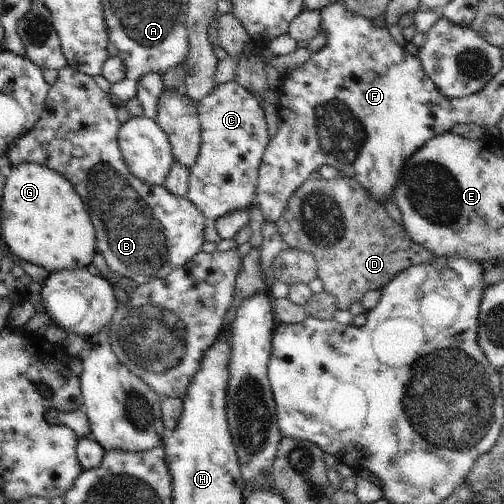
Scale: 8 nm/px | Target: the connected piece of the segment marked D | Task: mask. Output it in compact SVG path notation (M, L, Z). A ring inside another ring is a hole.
M344 174L329 180L305 180L288 199L276 225L286 247L314 255L323 290L335 296L340 310L360 301L368 290L382 290L400 271L437 259L414 242L355 178Z

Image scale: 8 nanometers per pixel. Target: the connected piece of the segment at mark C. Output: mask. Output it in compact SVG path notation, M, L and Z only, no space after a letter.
M234 80L218 85L196 104L202 131L201 145L189 170L189 189L185 197L208 221L250 209L256 202L260 165L271 140L260 103Z

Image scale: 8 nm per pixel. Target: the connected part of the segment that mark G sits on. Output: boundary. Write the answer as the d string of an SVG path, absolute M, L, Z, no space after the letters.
M34 163L10 167L5 174L7 179L1 203L1 240L11 253L20 260L42 266L50 273L92 269L92 258L97 252L95 228L73 184L52 169Z

